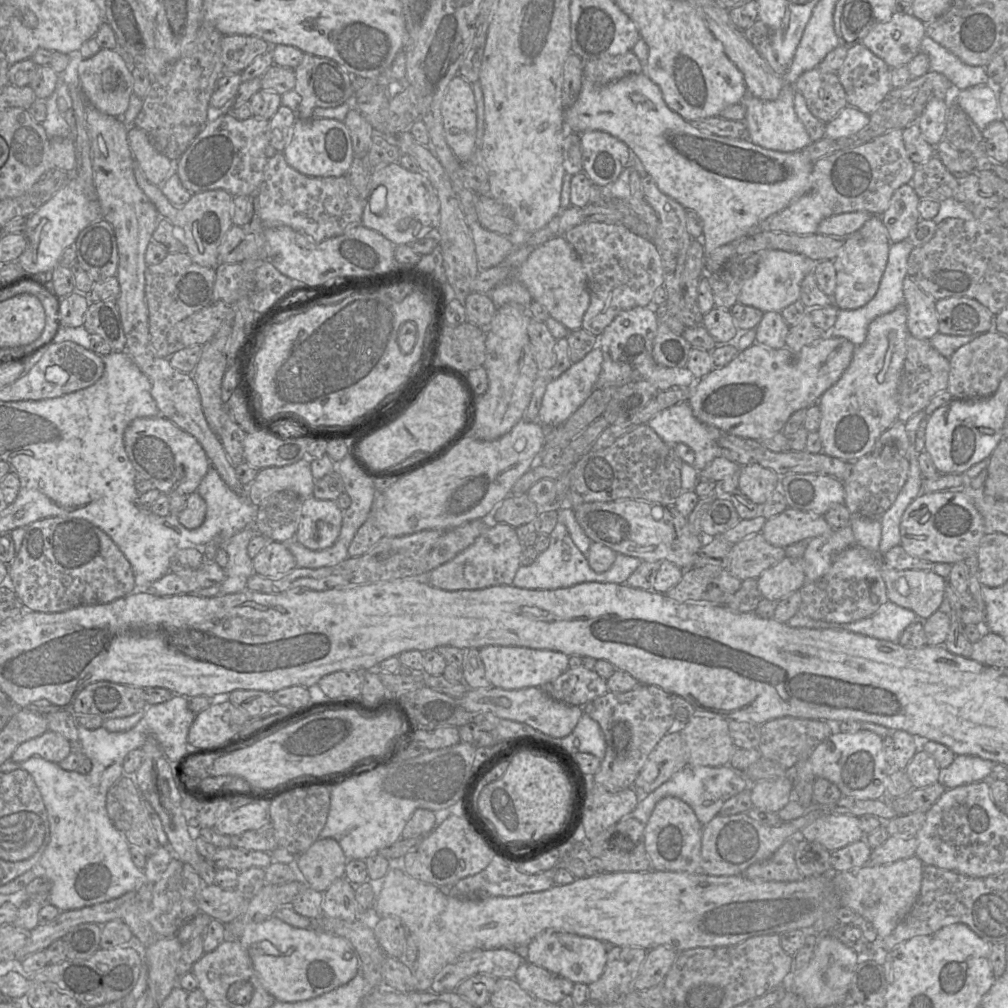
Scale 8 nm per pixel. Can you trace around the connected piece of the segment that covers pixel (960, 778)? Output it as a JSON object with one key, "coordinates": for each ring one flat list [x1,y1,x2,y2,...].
{"coordinates":[[956,755,950,766,948,766,946,769,940,769,938,783,943,784,946,789,952,789,974,782,984,781,987,779,995,764,1000,763,994,763,977,756]]}

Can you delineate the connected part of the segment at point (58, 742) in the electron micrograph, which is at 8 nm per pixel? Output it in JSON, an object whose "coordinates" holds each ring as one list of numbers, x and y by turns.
{"coordinates":[[46,731,42,735,21,743,13,752,10,760,21,763,38,756,44,760,60,763,71,752,71,743,61,734]]}

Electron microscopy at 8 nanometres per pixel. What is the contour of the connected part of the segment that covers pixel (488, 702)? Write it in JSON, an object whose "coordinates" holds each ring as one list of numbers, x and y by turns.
{"coordinates":[[488,687,468,690,460,699,461,706,473,713,491,712,500,719,525,723,554,738,568,736,583,715,583,706,569,705,550,697,542,688,527,687,516,690]]}

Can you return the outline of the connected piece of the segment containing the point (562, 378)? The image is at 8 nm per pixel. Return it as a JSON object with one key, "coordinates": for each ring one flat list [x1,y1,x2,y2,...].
{"coordinates":[[595,347,583,359,572,363,557,379,549,380,538,413,538,421,544,427,556,427,563,424,592,394,602,369,603,354]]}

